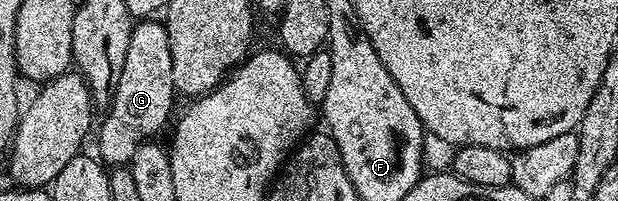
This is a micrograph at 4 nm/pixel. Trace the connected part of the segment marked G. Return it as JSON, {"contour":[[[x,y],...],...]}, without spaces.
{"contour":[[[141,19],[131,31],[131,43],[127,43],[127,60],[123,63],[123,71],[119,75],[117,90],[113,96],[113,104],[108,106],[105,118],[100,118],[97,133],[97,149],[100,160],[109,167],[125,167],[132,161],[135,151],[147,141],[152,141],[157,132],[174,116],[173,97],[175,90],[171,79],[171,43],[164,24],[157,19]]]}

